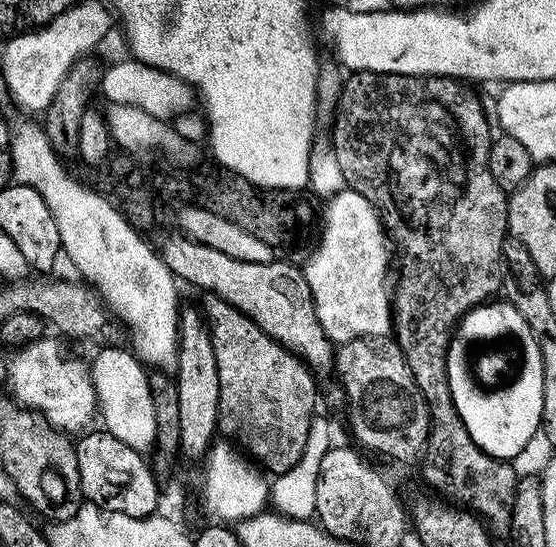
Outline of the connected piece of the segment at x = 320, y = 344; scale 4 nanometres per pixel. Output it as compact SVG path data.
M177 234L164 236L160 246L166 268L175 277L179 280L187 279L192 286L203 287L206 291L214 290L213 294L217 298L245 311L267 335L298 356L311 372L329 372L333 368L336 347L321 328L312 291L298 263L289 263L286 257L273 257L263 263L237 260L185 234Z

